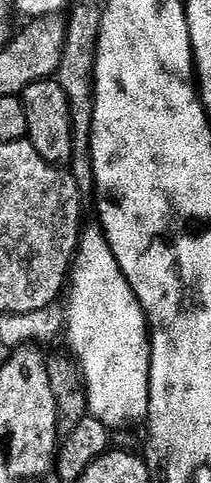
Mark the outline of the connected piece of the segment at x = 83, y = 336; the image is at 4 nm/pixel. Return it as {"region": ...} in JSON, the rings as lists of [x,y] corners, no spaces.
{"region":[[[87,225],[80,233],[79,245],[72,261],[67,306],[67,342],[85,379],[88,413],[102,421],[110,429],[127,428],[137,421],[144,421],[148,414],[151,391],[151,340],[150,326],[140,301],[121,272],[117,258],[113,256],[103,227]]]}

